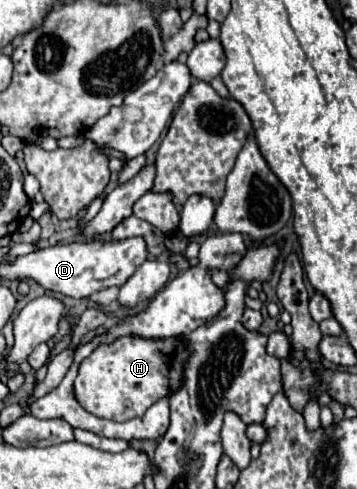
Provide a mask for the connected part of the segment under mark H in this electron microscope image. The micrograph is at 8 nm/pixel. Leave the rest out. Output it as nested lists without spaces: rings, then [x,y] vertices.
[[[123,337],[109,345],[99,345],[79,365],[75,379],[77,401],[93,415],[113,421],[129,421],[141,417],[155,401],[171,395],[183,375],[187,361],[185,343],[181,339],[141,339]]]

